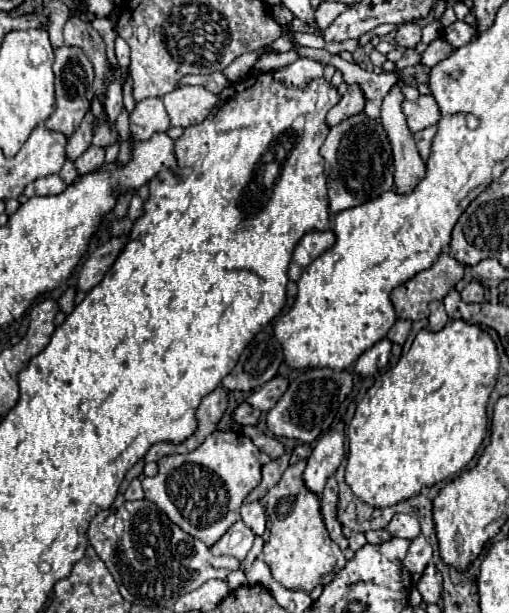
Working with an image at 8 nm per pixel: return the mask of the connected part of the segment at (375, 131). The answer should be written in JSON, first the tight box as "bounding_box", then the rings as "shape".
{"bounding_box":[321,112,393,214],"shape":[[[363,112],[355,114],[329,130],[321,146],[327,174],[327,194],[331,214],[375,200],[393,190],[393,156],[381,122],[367,118]]]}

